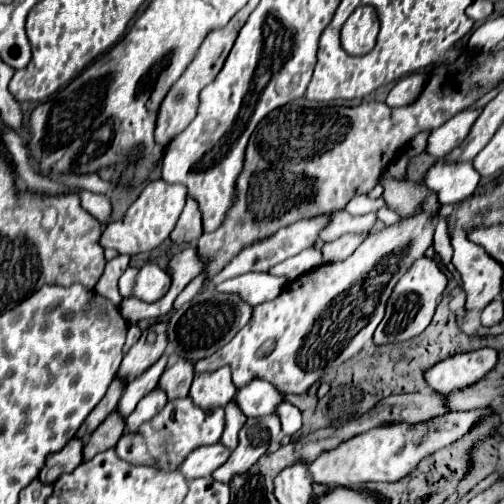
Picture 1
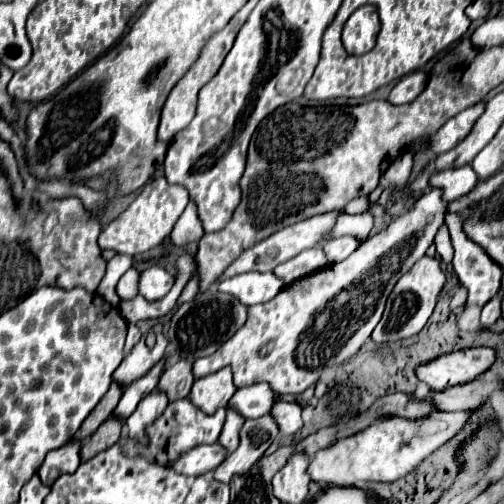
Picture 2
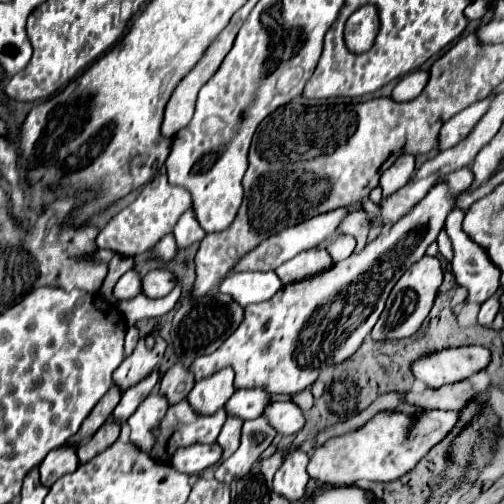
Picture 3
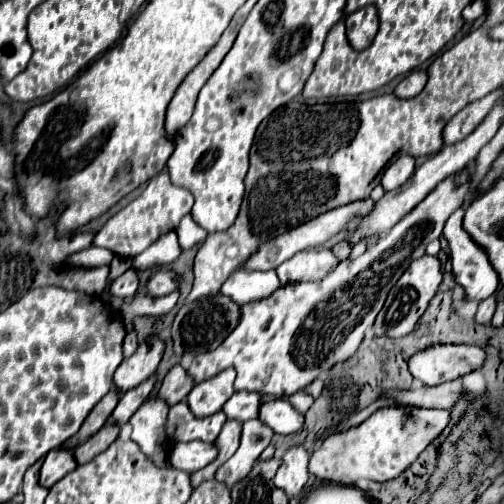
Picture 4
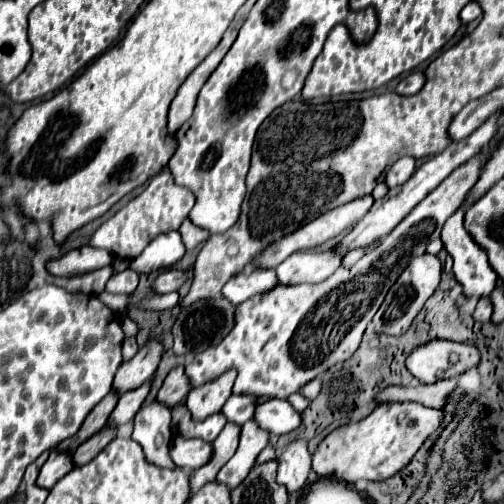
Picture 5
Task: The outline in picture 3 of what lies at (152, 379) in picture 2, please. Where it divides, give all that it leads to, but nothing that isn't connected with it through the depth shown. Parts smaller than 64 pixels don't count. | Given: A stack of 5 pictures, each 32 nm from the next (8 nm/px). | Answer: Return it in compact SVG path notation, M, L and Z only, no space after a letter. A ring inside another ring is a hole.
M154 368L152 374L148 374L146 378L142 378L142 380L140 380L138 384L134 384L132 388L124 390L118 408L112 412L112 418L114 418L116 422L126 422L126 420L134 414L134 410L138 408L138 404L152 392L152 388L156 386L158 378L160 378L158 368Z

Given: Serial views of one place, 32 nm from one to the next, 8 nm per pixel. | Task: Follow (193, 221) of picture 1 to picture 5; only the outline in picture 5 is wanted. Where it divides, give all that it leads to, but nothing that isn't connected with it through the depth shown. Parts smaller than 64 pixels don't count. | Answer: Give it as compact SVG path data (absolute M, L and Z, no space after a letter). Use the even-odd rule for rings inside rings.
M188 218L184 220L184 224L182 224L182 228L180 228L178 232L180 232L180 236L182 236L182 242L186 244L186 250L192 250L194 246L202 244L202 242L210 236L206 230L202 230L202 228L194 226Z

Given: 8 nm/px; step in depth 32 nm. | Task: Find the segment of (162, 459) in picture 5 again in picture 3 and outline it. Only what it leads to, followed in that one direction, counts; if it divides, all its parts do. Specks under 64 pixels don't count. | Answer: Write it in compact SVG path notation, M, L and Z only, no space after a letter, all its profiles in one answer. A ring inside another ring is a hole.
M152 392L150 396L146 396L142 400L142 404L138 406L138 410L128 418L128 424L130 424L130 440L142 452L150 452L152 450L152 446L154 446L152 430L164 418L166 408L168 408L168 400L162 394Z

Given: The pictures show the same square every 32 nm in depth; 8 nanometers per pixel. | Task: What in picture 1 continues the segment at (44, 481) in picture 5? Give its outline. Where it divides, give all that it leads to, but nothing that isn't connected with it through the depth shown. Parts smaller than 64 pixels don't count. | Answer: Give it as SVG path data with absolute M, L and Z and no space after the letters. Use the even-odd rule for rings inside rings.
M72 438L58 454L52 454L52 456L48 458L46 466L44 466L42 472L40 472L40 480L42 480L42 482L46 480L44 476L46 476L48 468L52 468L54 464L62 464L62 466L64 466L64 472L72 472L72 470L82 462L82 448L84 448L82 440L80 440L80 438Z

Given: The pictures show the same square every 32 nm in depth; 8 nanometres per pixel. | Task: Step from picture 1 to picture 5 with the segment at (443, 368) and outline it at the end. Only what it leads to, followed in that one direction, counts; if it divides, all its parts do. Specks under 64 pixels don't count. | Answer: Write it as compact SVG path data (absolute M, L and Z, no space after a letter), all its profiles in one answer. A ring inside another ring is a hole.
M432 340L416 348L406 360L408 370L422 384L434 384L438 380L464 374L478 364L480 350L476 346L450 340Z

